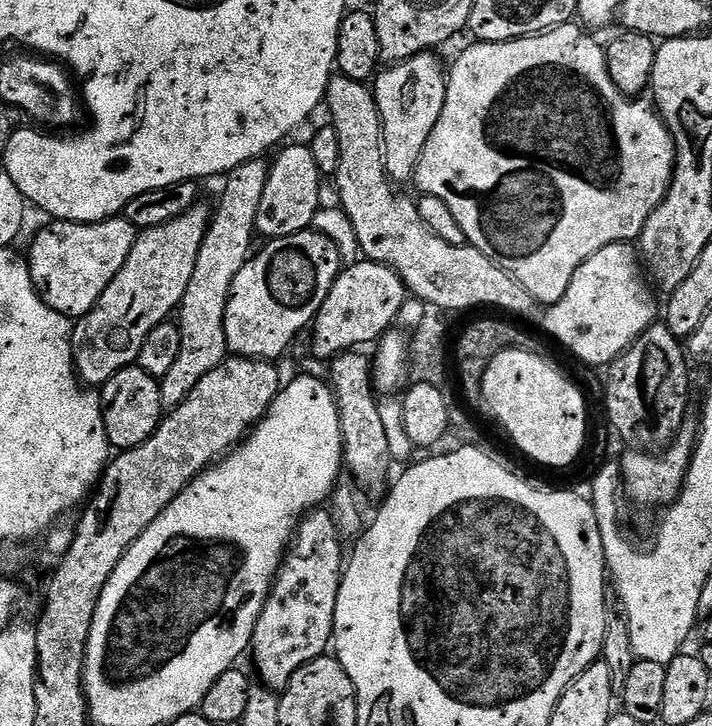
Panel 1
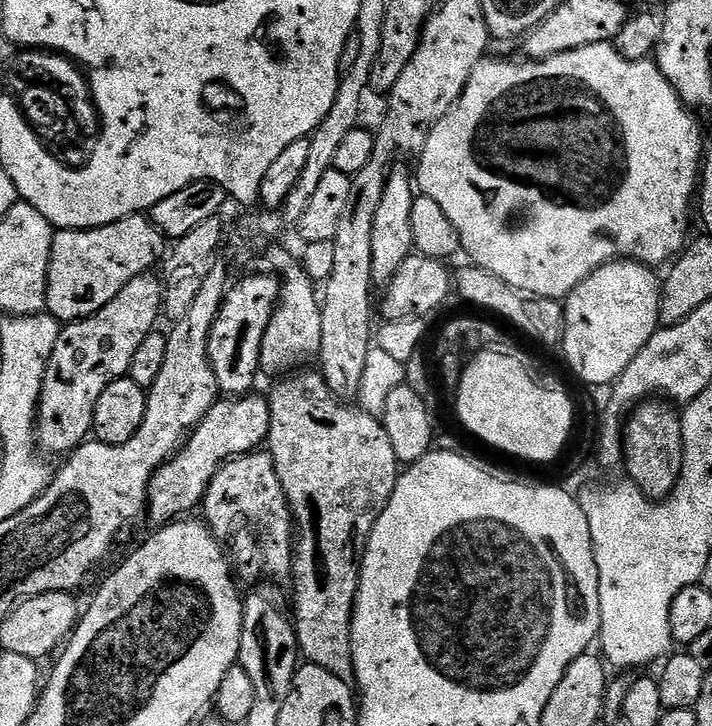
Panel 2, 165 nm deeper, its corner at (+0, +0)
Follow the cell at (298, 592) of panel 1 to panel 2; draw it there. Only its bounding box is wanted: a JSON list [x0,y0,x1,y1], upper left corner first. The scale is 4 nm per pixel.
[203,450,294,581]

